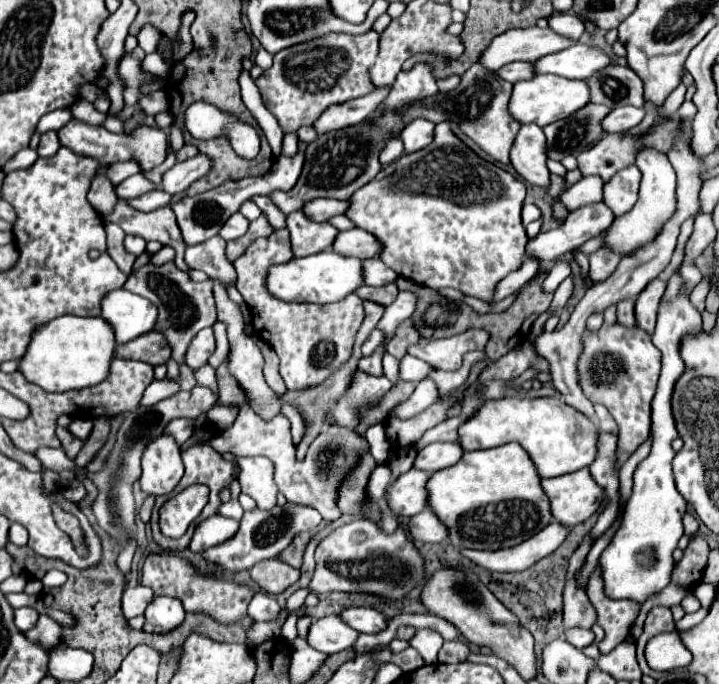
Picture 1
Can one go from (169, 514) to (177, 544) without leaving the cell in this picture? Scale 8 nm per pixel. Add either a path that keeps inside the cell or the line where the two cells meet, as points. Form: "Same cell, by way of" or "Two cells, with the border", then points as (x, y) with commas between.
Two cells, with the border (158, 513), (159, 529), (170, 538), (182, 537), (189, 528), (189, 525), (196, 522)

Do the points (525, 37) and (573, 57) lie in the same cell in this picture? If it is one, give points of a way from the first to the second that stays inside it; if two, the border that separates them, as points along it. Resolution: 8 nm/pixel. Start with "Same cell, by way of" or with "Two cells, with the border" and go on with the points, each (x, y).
Two cells, with the border (534, 63), (536, 60), (541, 60), (544, 56), (554, 55), (558, 52), (566, 51), (568, 48), (574, 47), (576, 44), (579, 43)

